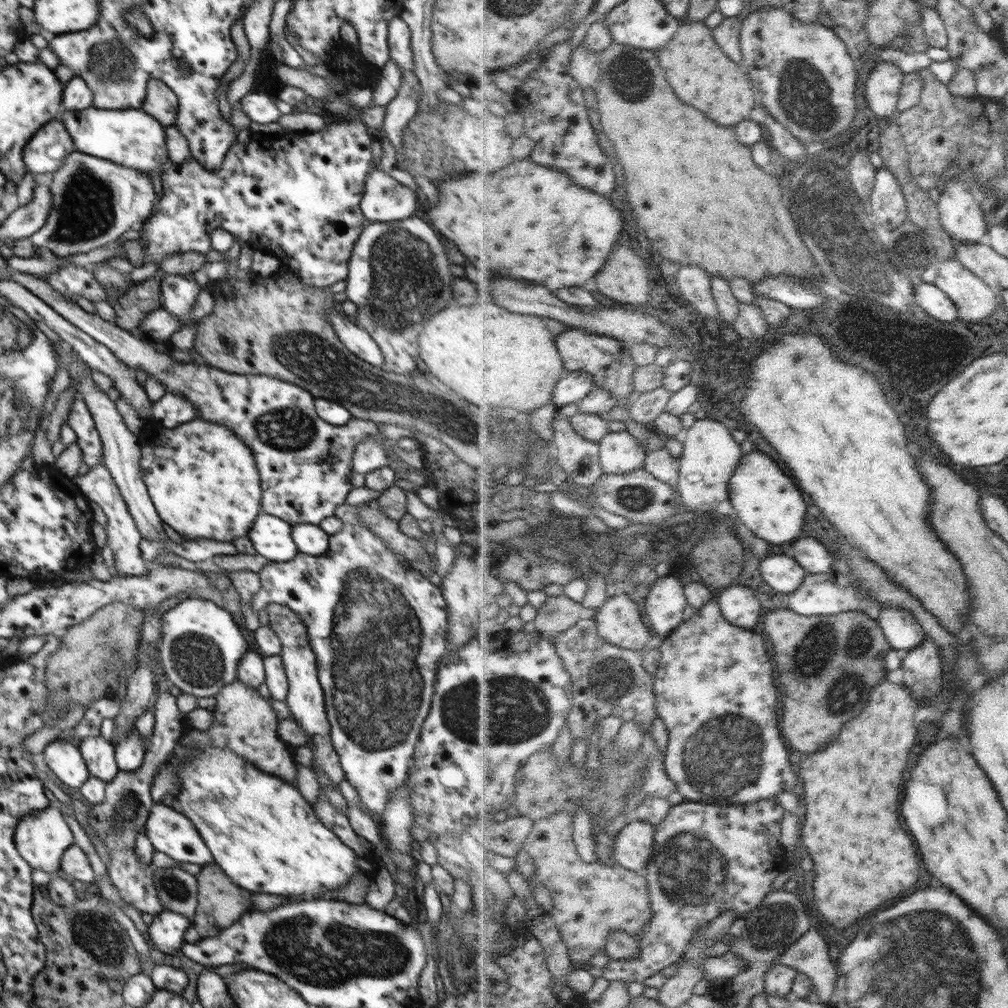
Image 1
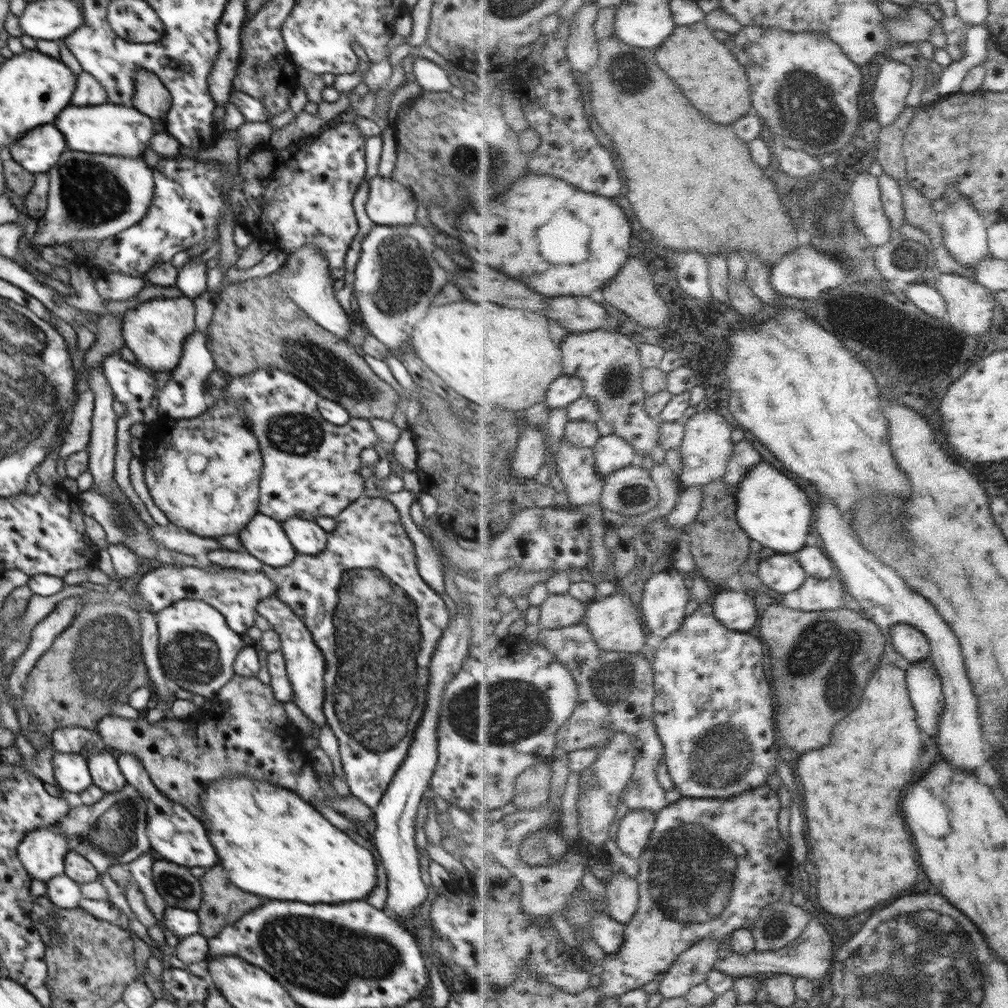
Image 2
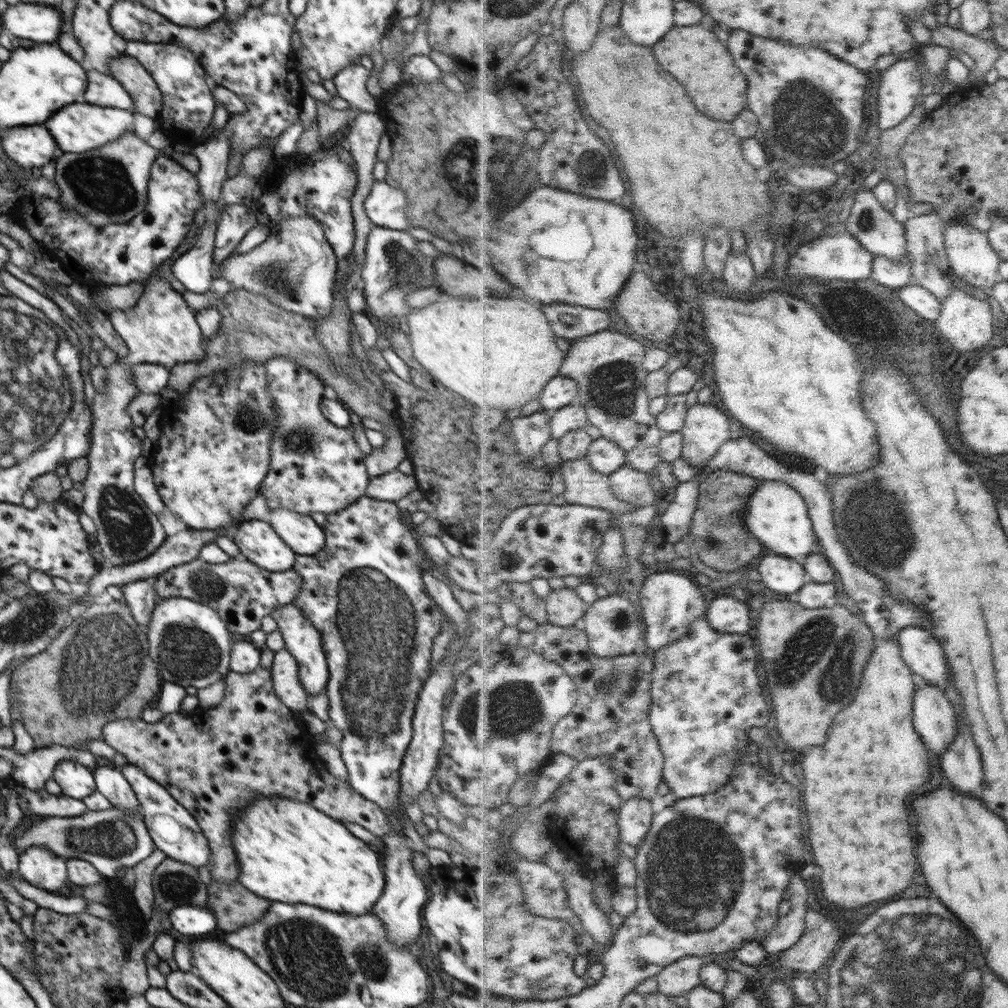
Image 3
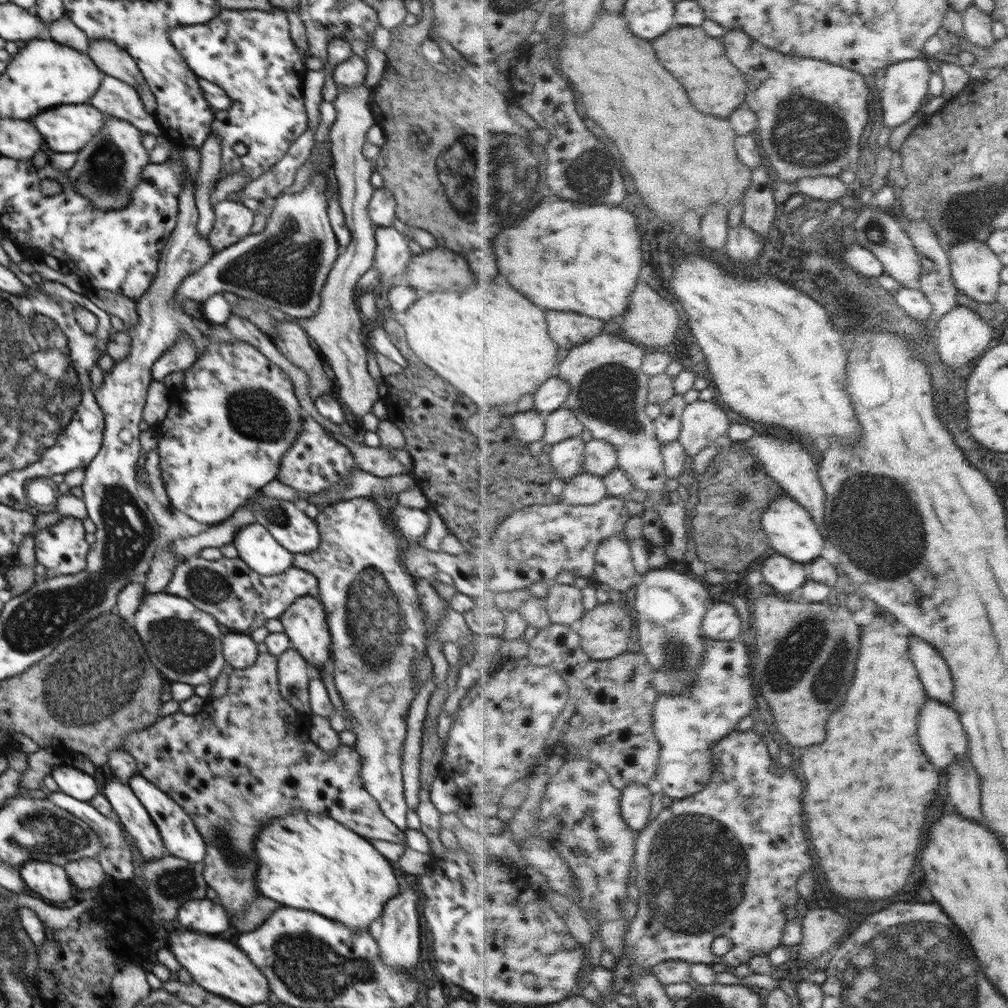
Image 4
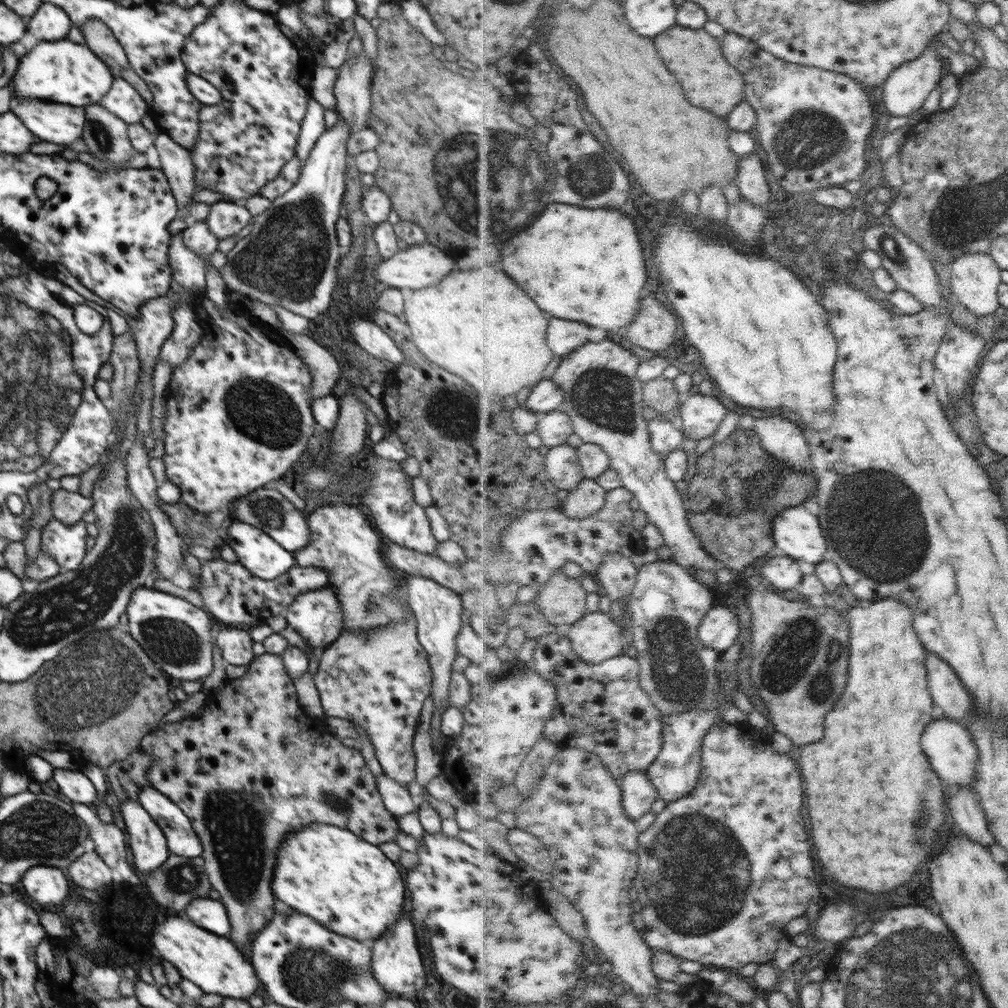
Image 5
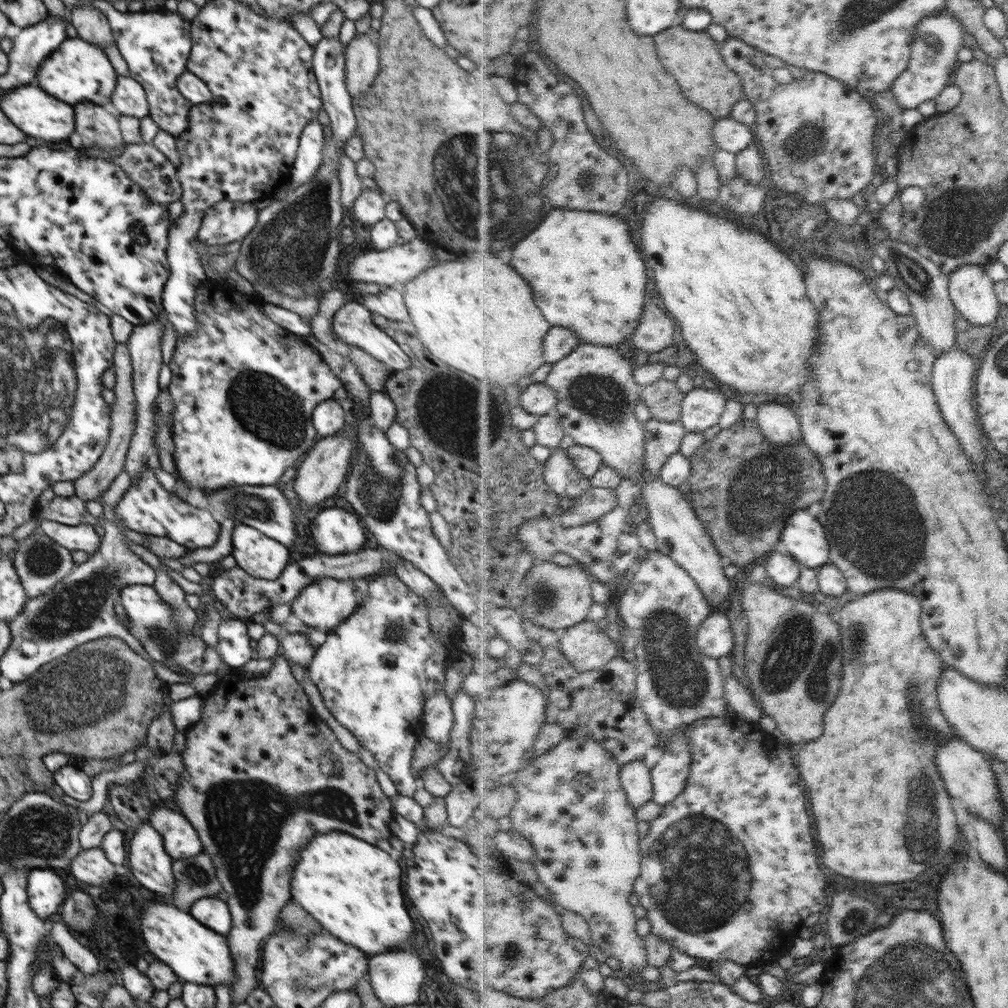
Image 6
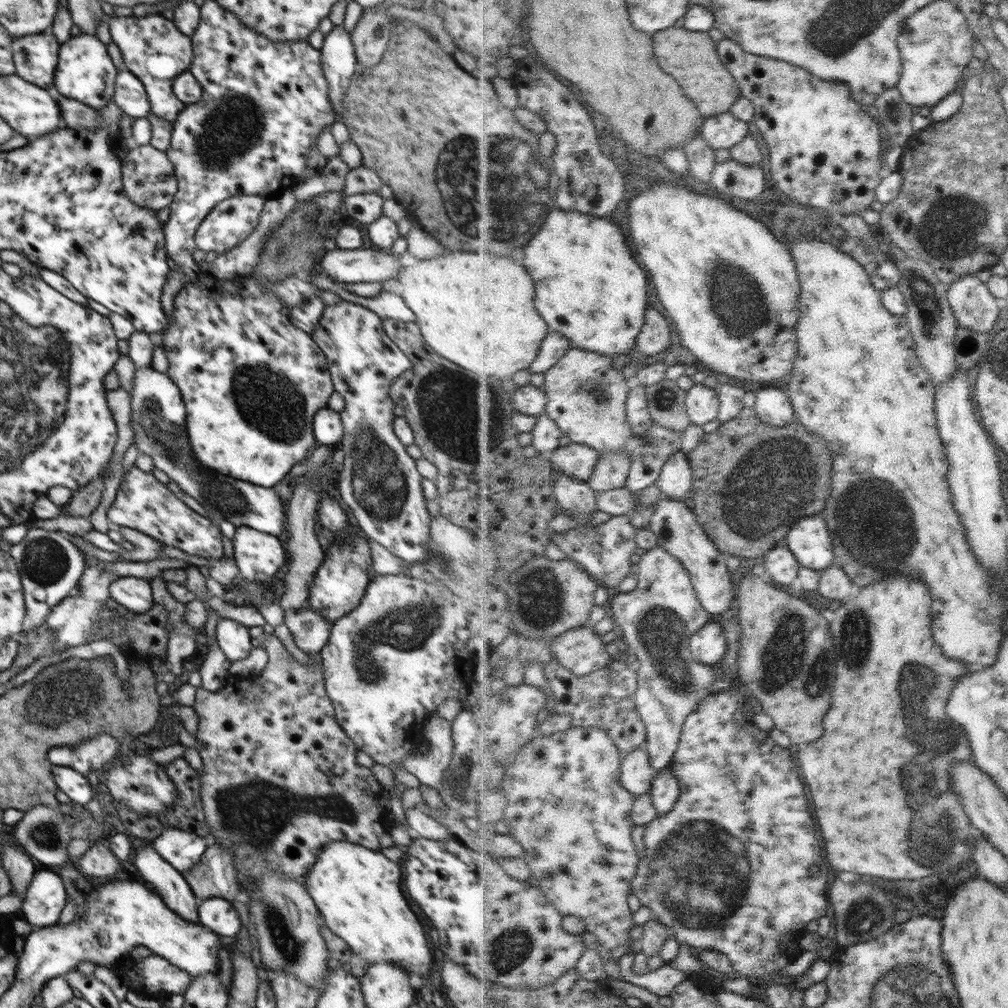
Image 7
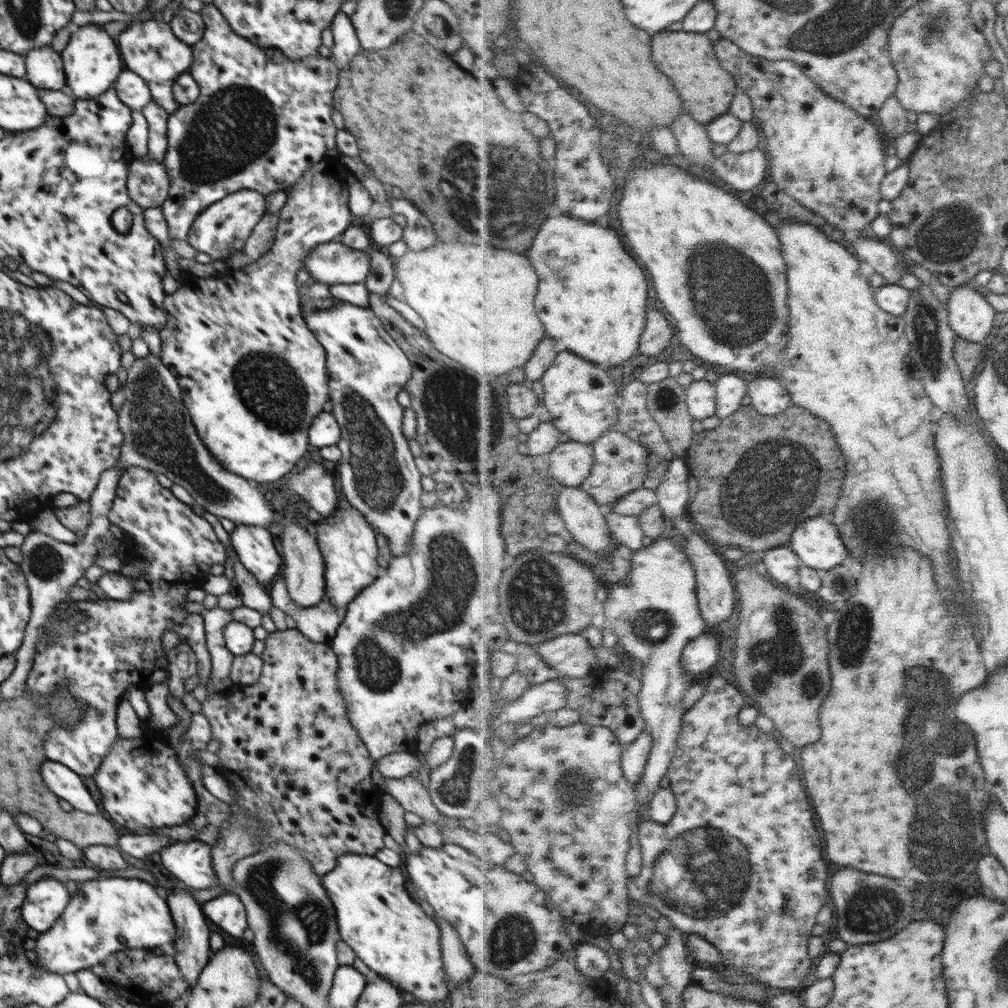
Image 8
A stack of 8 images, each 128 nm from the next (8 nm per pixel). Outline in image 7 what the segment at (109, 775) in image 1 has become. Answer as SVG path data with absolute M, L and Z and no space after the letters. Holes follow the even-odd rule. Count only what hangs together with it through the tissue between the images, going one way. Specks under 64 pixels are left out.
M136 842L134 852L136 852L134 866L138 874L144 880L148 880L148 884L154 886L154 890L158 892L158 896L166 906L178 913L180 917L184 917L186 921L201 924L198 918L200 901L191 892L183 874L158 854L152 842L148 844Z

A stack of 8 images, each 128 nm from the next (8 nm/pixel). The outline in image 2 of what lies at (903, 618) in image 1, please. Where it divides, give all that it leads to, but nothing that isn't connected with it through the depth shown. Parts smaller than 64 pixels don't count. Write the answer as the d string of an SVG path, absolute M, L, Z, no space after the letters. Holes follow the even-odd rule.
M898 623L892 629L894 644L904 656L904 662L916 663L926 659L932 652L929 639L918 627L910 623Z

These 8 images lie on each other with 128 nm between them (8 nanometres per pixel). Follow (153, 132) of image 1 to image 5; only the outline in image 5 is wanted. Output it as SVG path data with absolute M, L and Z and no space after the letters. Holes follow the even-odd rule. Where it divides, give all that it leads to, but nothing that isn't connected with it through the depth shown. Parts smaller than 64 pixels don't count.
M28 98L11 109L30 132L42 141L70 146L81 138L86 124L84 107Z

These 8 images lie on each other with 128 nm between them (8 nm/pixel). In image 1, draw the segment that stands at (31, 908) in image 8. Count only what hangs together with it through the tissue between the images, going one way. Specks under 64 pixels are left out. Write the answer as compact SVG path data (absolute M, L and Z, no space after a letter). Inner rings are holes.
M49 806L39 812L26 814L18 822L14 831L14 842L18 852L32 870L42 869L50 874L56 874L61 868L62 855L74 844L74 837L62 812L54 806Z

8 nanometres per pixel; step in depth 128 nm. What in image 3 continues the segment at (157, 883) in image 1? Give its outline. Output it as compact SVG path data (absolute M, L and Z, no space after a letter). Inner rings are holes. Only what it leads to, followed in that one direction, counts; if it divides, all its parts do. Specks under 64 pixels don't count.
M166 857L154 869L152 889L154 889L154 907L164 912L167 918L172 909L180 906L207 906L207 887L200 880L198 868L172 858Z

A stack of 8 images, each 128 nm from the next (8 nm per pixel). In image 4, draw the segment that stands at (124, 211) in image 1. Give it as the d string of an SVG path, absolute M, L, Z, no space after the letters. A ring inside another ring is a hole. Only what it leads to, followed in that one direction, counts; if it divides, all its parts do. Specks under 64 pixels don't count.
M107 115L102 130L78 151L76 163L66 176L74 192L88 198L100 212L120 210L132 202L132 192L140 184L142 170L150 163L149 150L142 145L141 130L128 121Z

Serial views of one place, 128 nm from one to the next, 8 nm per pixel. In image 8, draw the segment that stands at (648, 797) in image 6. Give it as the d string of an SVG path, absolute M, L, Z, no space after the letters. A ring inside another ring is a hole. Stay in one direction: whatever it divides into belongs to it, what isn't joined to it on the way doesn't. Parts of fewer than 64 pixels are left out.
M648 728L640 734L634 745L626 747L623 755L623 770L629 782L639 786L644 781L653 747L654 736Z

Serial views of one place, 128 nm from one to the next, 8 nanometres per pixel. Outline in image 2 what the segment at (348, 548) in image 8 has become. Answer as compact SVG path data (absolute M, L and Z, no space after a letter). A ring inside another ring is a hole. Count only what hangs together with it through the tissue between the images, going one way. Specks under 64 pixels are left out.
M276 597L262 599L256 611L271 624L271 629L276 631L281 638L281 652L286 660L288 680L294 690L294 704L302 710L318 728L327 722L323 713L325 699L324 671L325 658L322 651L316 646L313 636L302 622L302 619L294 614L294 611Z

